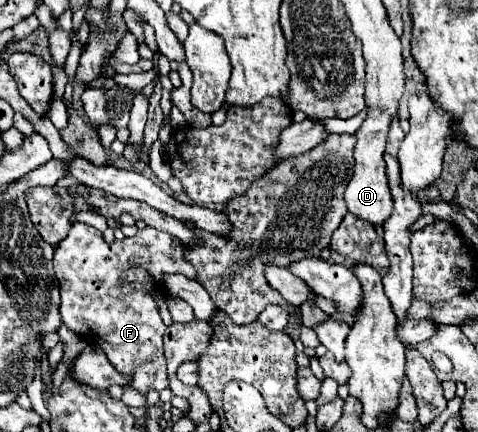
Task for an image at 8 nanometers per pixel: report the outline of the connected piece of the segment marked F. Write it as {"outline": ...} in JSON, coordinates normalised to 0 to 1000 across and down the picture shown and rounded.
{"outline":[[[159,514],[142,537],[142,546],[113,574],[113,630],[126,653],[126,685],[130,685],[126,727],[134,750],[163,778],[172,782],[180,778],[188,796],[218,810],[218,819],[230,829],[230,843],[251,866],[272,870],[272,894],[293,912],[310,912],[314,903],[339,907],[343,898],[351,898],[347,833],[339,819],[339,778],[347,769],[347,750],[331,727],[314,671],[318,667],[335,671],[331,653],[339,653],[343,634],[381,630],[402,648],[410,644],[410,625],[381,597],[381,579],[385,579],[381,560],[314,523],[305,523],[276,551],[226,565],[213,537],[172,514]]]}

